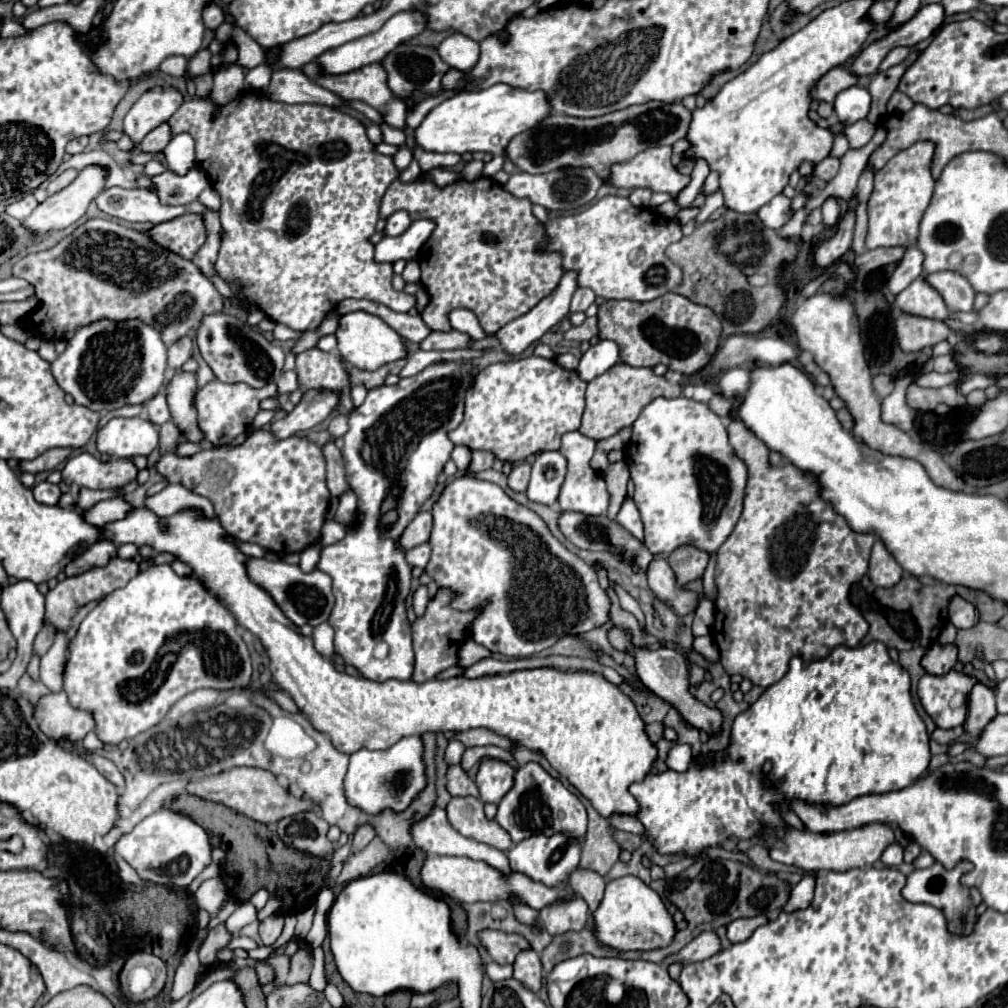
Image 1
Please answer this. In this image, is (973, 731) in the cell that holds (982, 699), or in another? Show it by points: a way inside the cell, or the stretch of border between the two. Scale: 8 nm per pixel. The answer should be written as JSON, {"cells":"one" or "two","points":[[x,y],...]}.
{"cells":"one","points":[[972,715]]}

